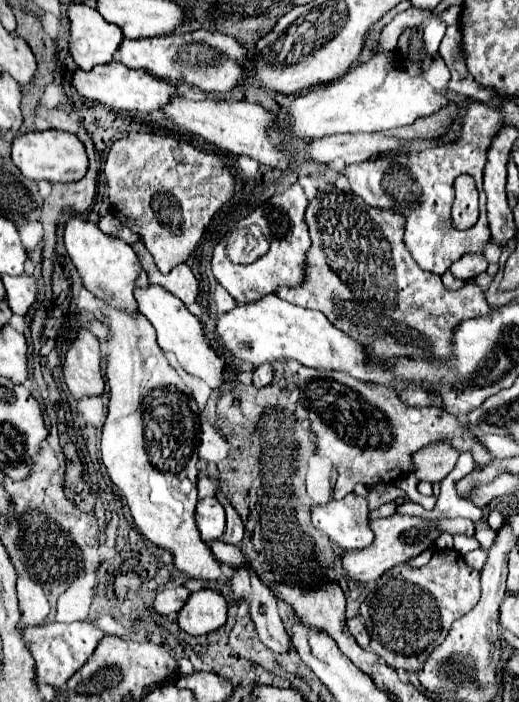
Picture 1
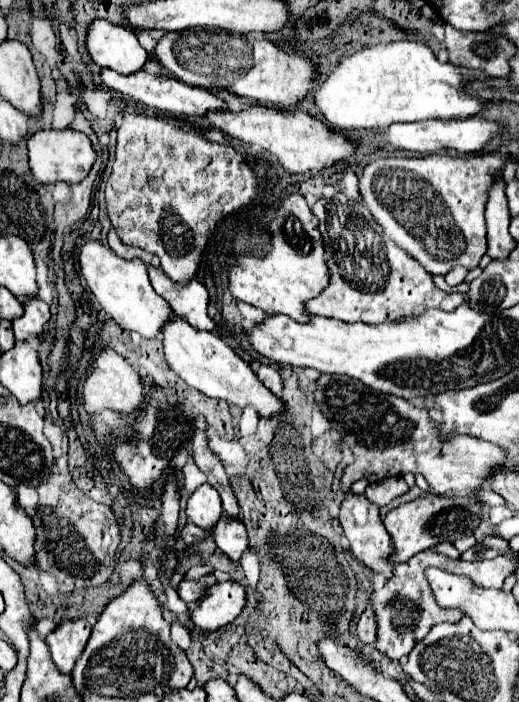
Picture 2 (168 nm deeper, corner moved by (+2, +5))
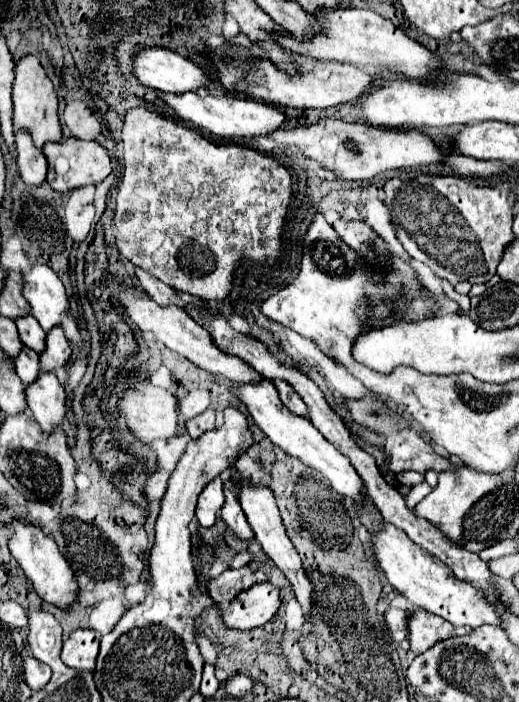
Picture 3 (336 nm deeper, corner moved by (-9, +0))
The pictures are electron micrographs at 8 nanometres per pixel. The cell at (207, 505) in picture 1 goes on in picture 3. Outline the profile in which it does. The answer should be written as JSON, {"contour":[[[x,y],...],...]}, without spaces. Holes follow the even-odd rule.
{"contour":[[[214,478],[198,498],[196,518],[198,518],[200,526],[204,526],[204,528],[214,526],[222,506],[224,506],[224,484],[222,484],[222,478]]]}

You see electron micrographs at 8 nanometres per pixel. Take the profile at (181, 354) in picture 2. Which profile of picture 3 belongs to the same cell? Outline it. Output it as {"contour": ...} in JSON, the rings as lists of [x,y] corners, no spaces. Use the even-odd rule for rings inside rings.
{"contour":[[[260,378],[258,382],[248,382],[248,384],[232,384],[232,394],[246,406],[246,410],[250,412],[254,424],[278,446],[282,448],[286,454],[300,458],[306,466],[318,470],[320,474],[324,474],[324,478],[328,478],[328,482],[332,484],[332,488],[336,488],[336,492],[340,492],[344,498],[352,498],[356,504],[362,502],[362,480],[356,474],[354,466],[350,464],[350,460],[340,454],[322,434],[320,430],[312,424],[310,418],[304,416],[296,416],[292,414],[282,402],[280,402],[280,394],[276,390],[276,386],[272,384],[272,380],[268,378]]]}

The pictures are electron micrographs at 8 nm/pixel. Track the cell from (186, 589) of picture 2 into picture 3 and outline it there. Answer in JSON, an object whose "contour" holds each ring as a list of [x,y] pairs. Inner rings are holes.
{"contour":[[[240,568],[240,570],[226,570],[218,578],[212,578],[208,582],[208,594],[216,604],[232,600],[240,590],[250,588],[256,584],[256,578],[252,576],[252,570]]]}

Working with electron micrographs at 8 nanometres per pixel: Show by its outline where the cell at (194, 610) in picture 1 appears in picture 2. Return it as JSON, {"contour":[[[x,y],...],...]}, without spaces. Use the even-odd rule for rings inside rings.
{"contour":[[[235,581],[213,585],[193,609],[193,623],[203,631],[217,631],[237,619],[247,603],[245,587]]]}

